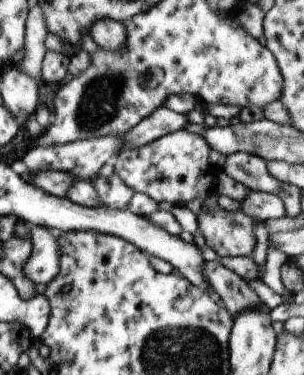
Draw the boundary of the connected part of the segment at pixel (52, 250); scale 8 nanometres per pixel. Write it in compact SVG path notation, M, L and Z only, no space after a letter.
M33 226L30 238L33 253L22 267L22 274L35 286L47 286L59 271L59 246L55 232L45 226Z

